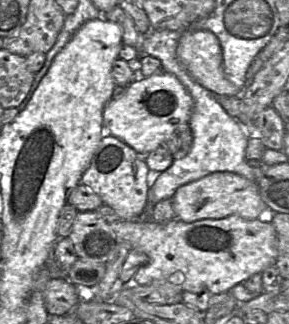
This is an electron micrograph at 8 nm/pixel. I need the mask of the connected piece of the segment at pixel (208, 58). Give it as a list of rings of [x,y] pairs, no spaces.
[[[193,29],[182,31],[177,56],[190,76],[214,95],[241,94],[242,91],[225,76],[222,48],[212,32]]]

